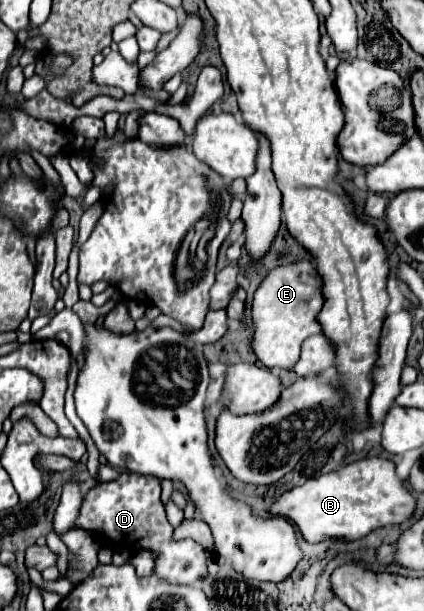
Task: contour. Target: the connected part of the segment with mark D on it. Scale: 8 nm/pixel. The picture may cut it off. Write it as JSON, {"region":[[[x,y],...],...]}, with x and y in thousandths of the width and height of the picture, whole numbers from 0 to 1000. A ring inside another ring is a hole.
{"region":[[[290,771],[271,787],[224,791],[196,817],[182,859],[224,872],[238,889],[262,899],[285,899],[290,892],[304,902],[342,899],[366,905],[361,938],[399,957],[460,961],[460,948],[479,948],[493,941],[488,902],[450,882],[408,882],[408,863],[389,846],[389,833],[380,823],[380,794],[370,781]]]}

